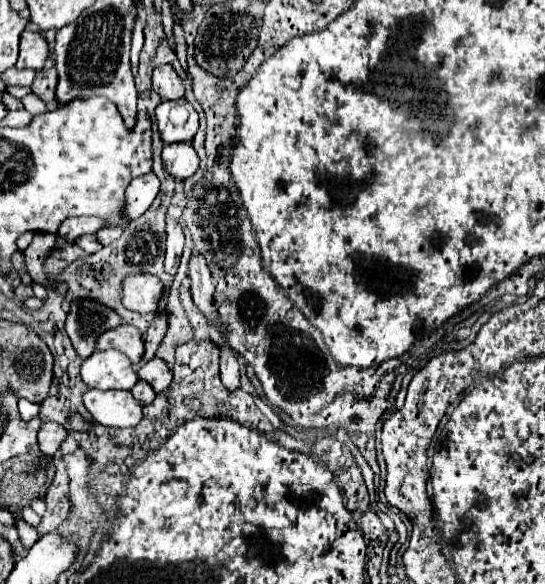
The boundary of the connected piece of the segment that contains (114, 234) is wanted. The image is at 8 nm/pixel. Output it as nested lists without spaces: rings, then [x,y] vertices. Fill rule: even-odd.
[[[102,228],[96,233],[96,236],[99,242],[107,246],[117,240],[122,232],[123,230],[121,228]]]

